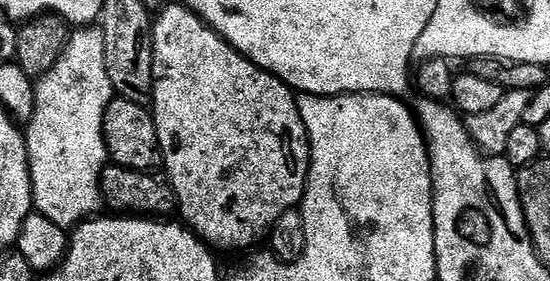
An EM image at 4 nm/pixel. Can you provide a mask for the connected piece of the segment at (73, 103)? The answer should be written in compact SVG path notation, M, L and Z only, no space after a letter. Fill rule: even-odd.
M79 27L67 38L67 46L44 77L34 82L35 110L33 119L26 122L27 162L31 168L31 199L34 212L45 219L57 223L68 231L81 221L88 220L100 212L101 194L99 180L109 164L103 120L109 103L113 100L113 90L109 75L105 71L105 43L103 30L99 27Z

